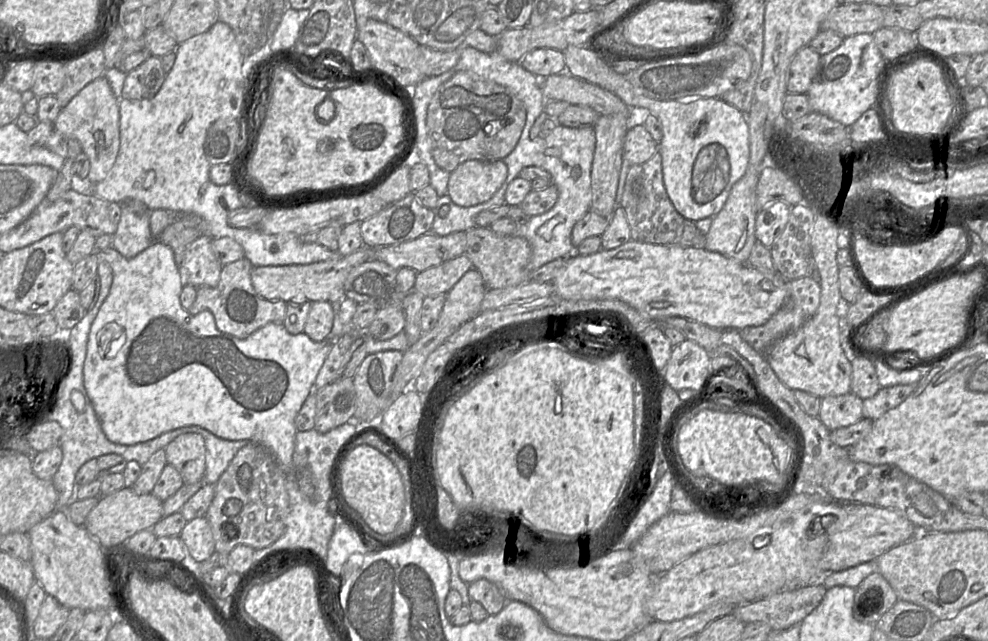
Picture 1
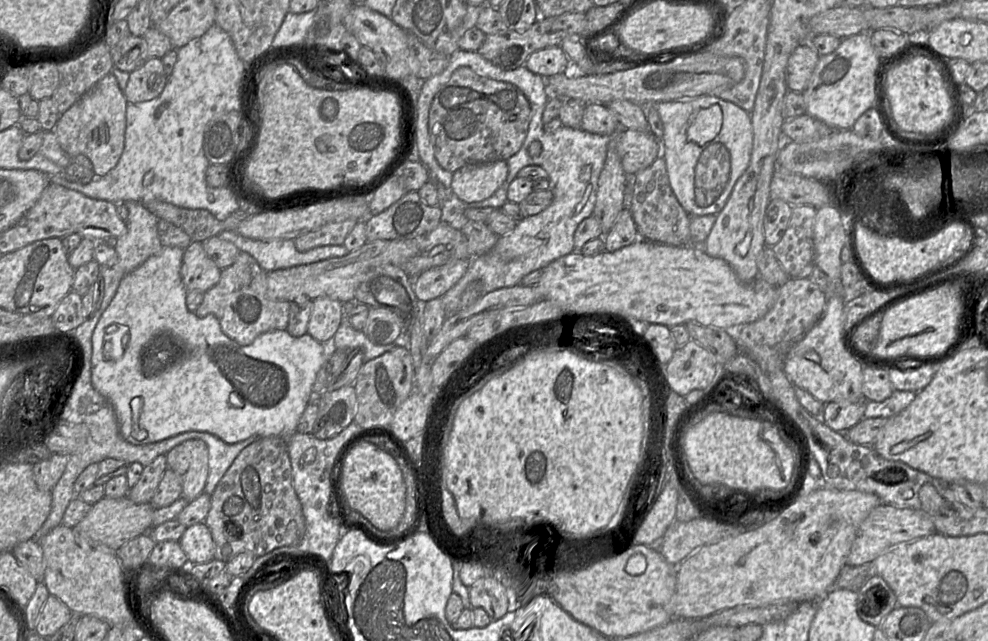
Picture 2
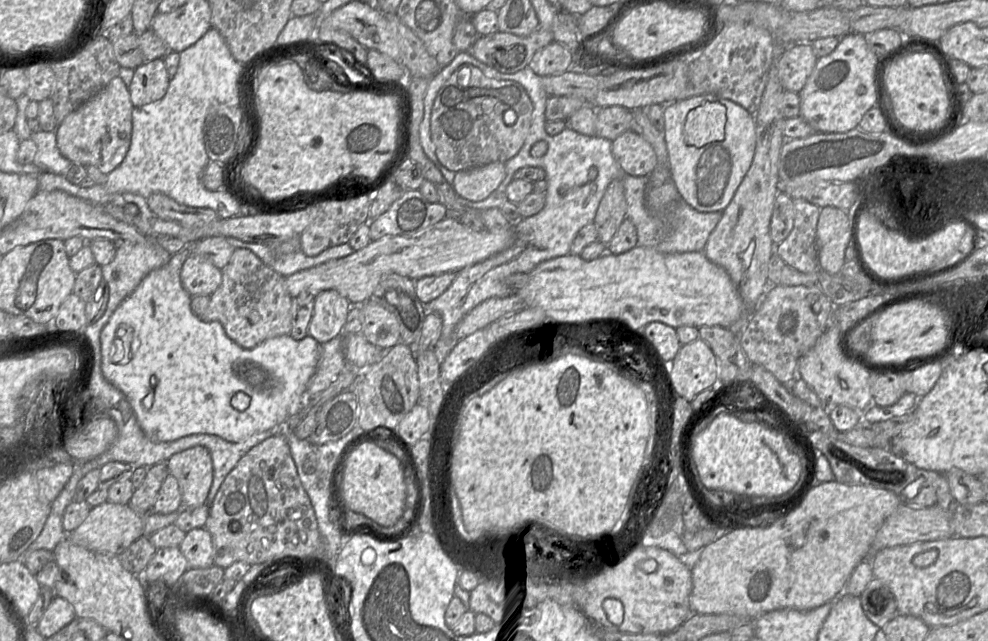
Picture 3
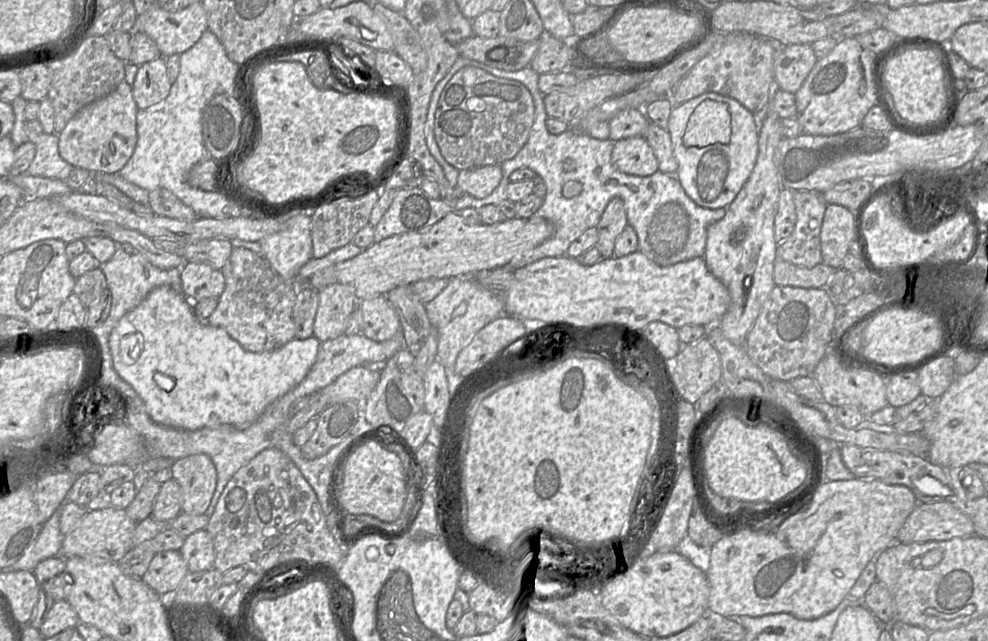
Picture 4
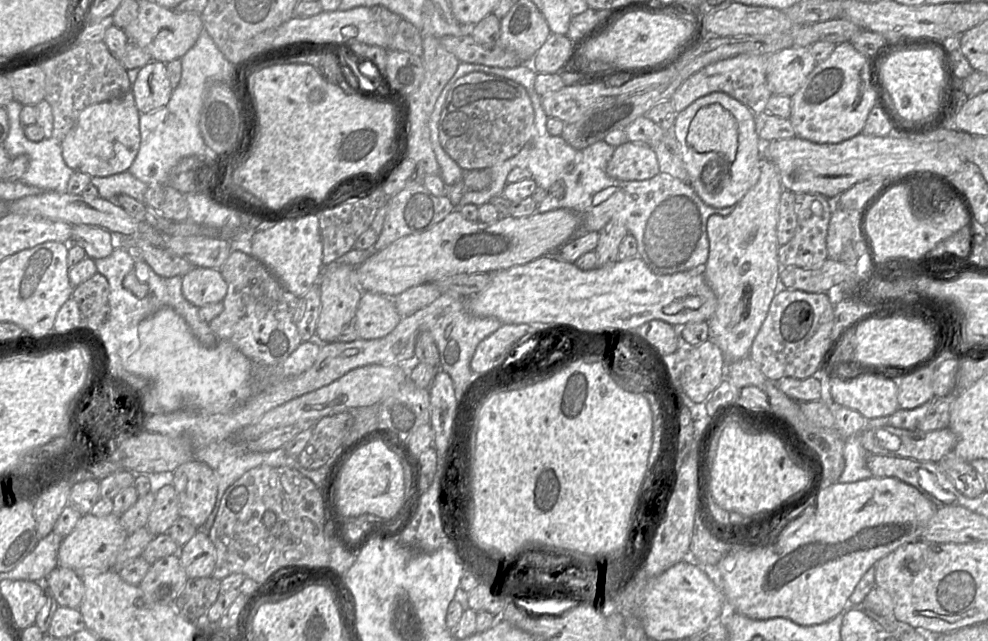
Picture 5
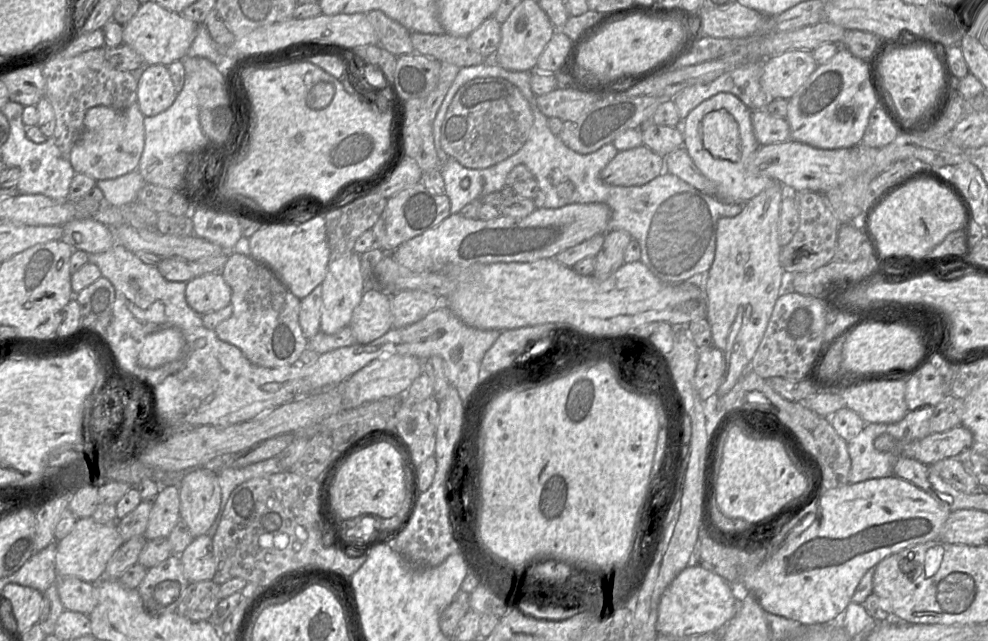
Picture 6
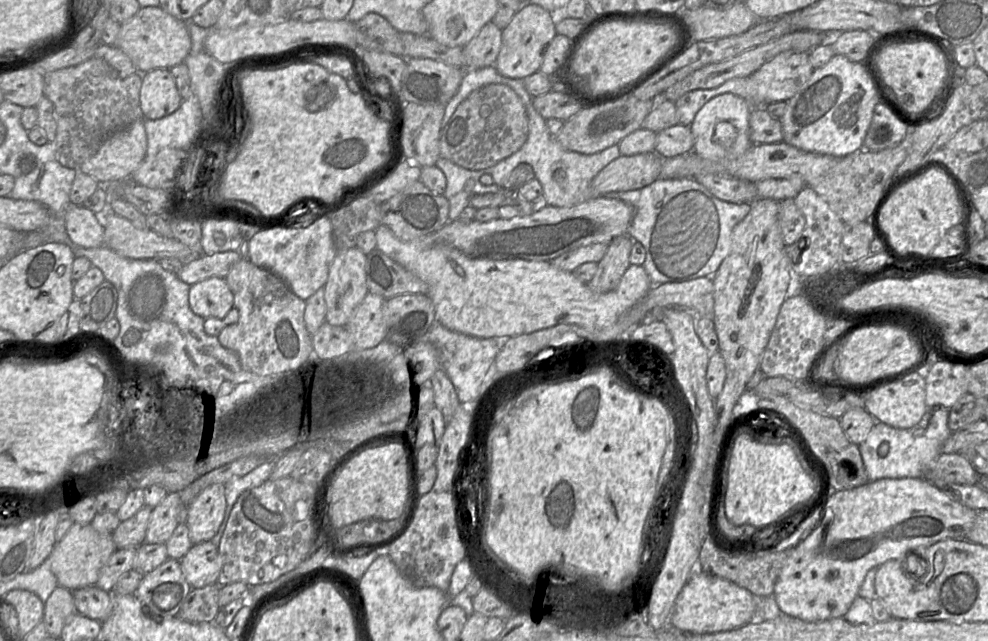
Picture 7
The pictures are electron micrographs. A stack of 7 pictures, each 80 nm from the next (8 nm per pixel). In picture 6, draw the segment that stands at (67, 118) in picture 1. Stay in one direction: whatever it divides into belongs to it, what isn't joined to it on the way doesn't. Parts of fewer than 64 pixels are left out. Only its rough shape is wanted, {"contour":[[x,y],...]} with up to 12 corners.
{"contour":[[137,102],[90,108],[71,149],[98,181],[136,170],[145,144]]}

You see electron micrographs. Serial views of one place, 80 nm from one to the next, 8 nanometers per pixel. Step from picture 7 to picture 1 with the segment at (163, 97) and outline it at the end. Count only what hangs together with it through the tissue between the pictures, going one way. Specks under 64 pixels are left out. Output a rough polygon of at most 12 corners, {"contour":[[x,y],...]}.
{"contour":[[151,55],[127,73],[122,98],[153,98],[165,76]]}

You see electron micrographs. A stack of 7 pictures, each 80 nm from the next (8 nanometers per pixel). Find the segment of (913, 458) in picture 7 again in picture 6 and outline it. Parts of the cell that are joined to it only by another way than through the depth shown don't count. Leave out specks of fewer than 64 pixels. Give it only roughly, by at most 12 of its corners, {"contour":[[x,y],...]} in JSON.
{"contour":[[934,407],[866,423],[847,443],[849,483],[892,476],[903,447],[931,434]]}

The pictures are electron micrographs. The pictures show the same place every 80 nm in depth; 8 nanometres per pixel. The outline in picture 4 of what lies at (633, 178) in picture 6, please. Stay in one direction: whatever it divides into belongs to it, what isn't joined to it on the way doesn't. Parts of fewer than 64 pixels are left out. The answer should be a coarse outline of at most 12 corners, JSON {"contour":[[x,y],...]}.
{"contour":[[643,136],[614,142],[619,171],[651,176],[658,161]]}

